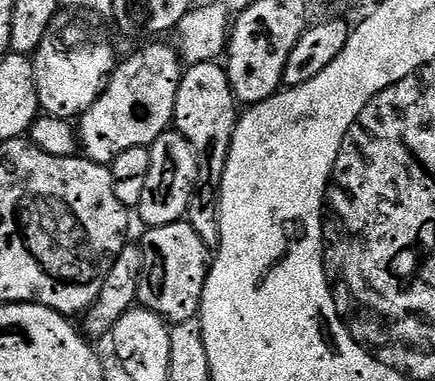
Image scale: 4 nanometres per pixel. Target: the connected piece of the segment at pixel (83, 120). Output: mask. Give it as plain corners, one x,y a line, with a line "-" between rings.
148,43
145,49
137,51
133,57
128,57
119,62
115,71
112,72
111,77
108,78
108,85
102,91
102,95
94,103
94,107
90,107
90,111
86,111
78,118
78,145
82,150
83,156
88,160
98,163
99,165
111,166
112,160
116,157
116,154
126,151
130,147
151,147
153,143
158,139
158,135
169,132
173,128
174,122
172,116
174,115
174,103
178,99
178,87
180,86
180,79
182,76
182,58
175,48
171,44
168,45
152,45
156,43

